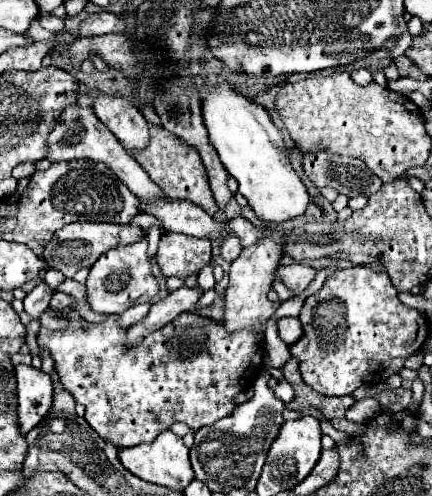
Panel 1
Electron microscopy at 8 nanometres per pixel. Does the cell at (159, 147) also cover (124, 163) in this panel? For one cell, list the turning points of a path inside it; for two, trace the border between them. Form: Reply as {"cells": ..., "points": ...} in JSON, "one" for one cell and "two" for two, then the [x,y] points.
{"cells":"two","points":[[132,153],[133,157],[141,164],[141,167],[149,174],[149,177],[163,190],[166,198]]}

